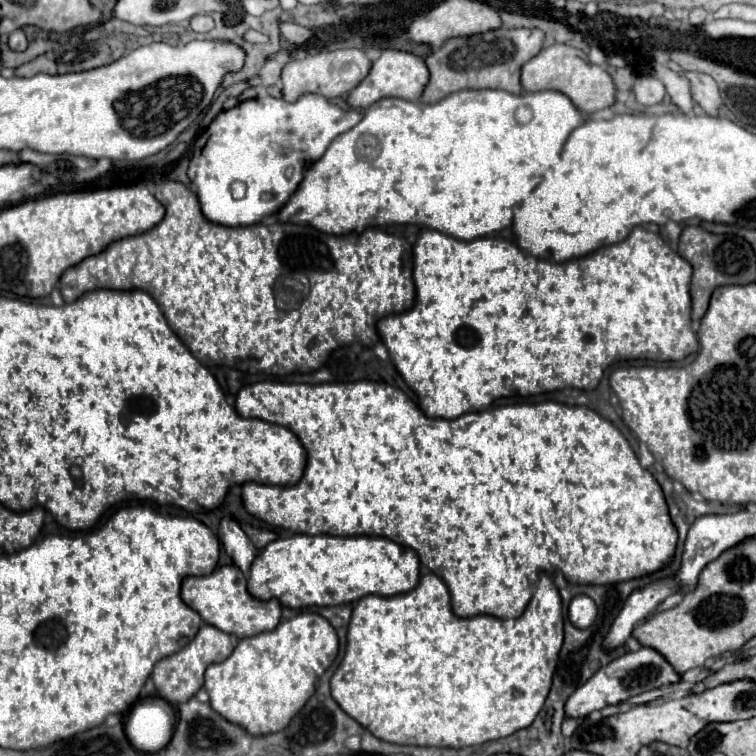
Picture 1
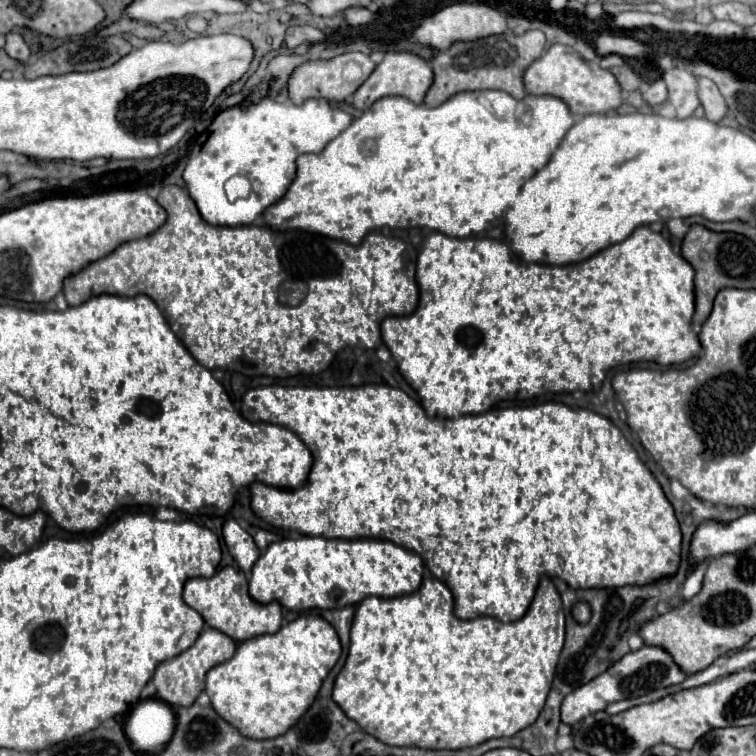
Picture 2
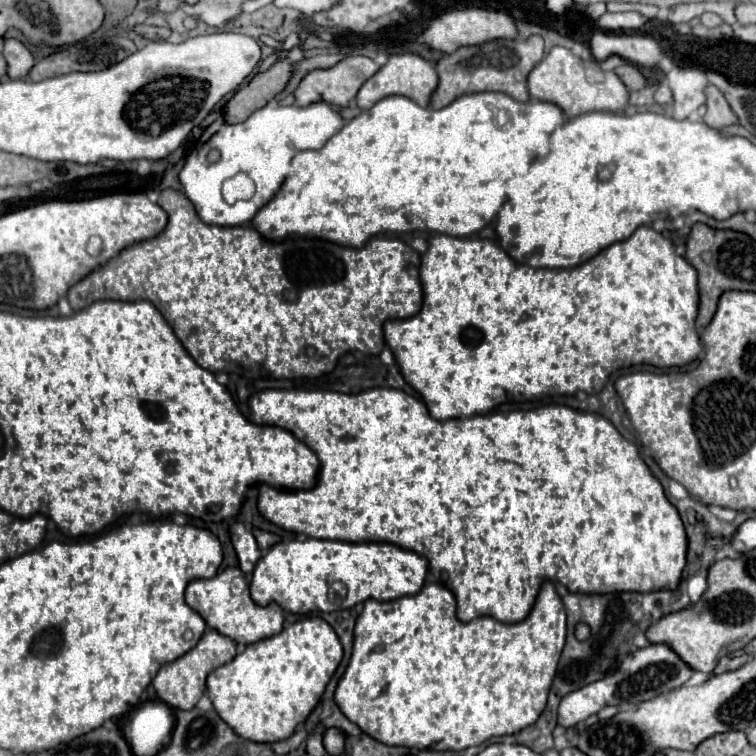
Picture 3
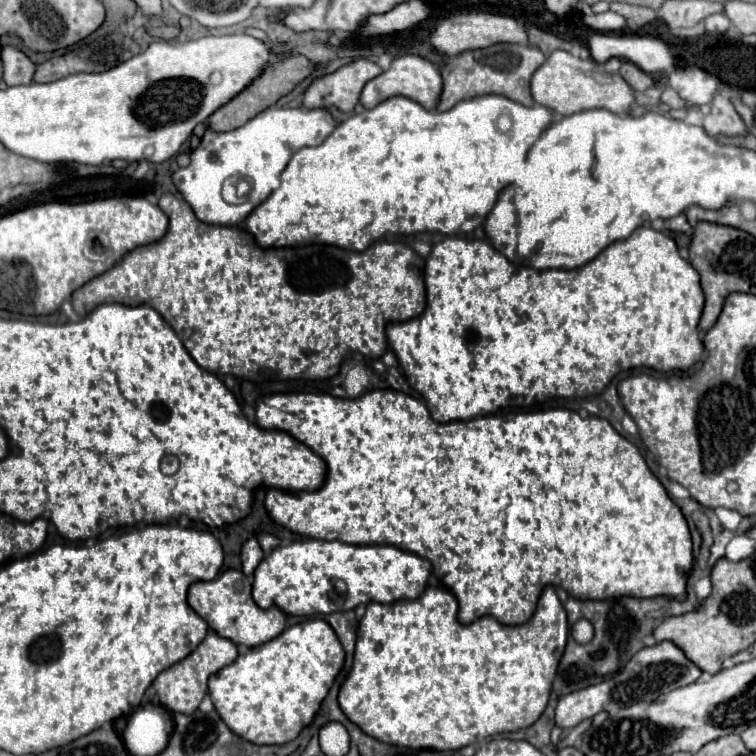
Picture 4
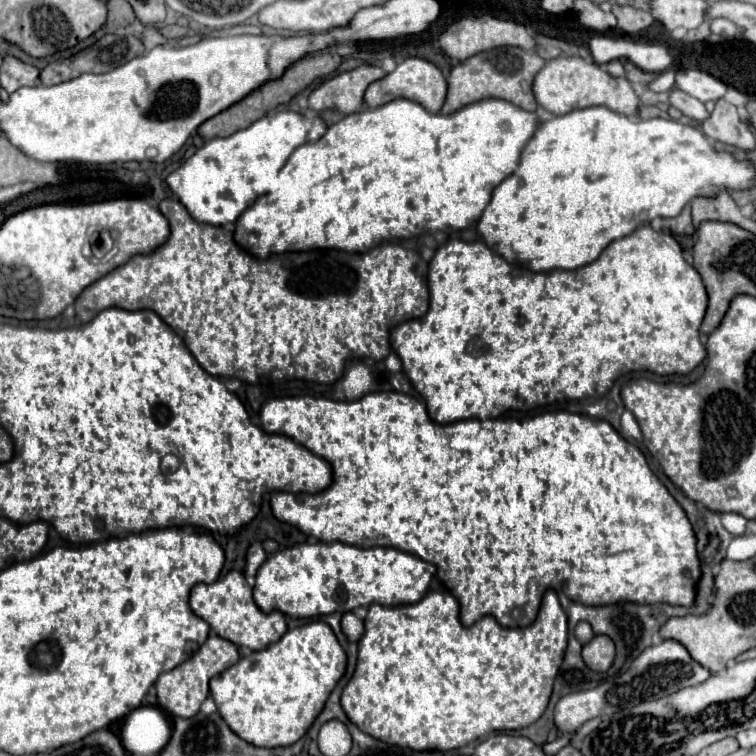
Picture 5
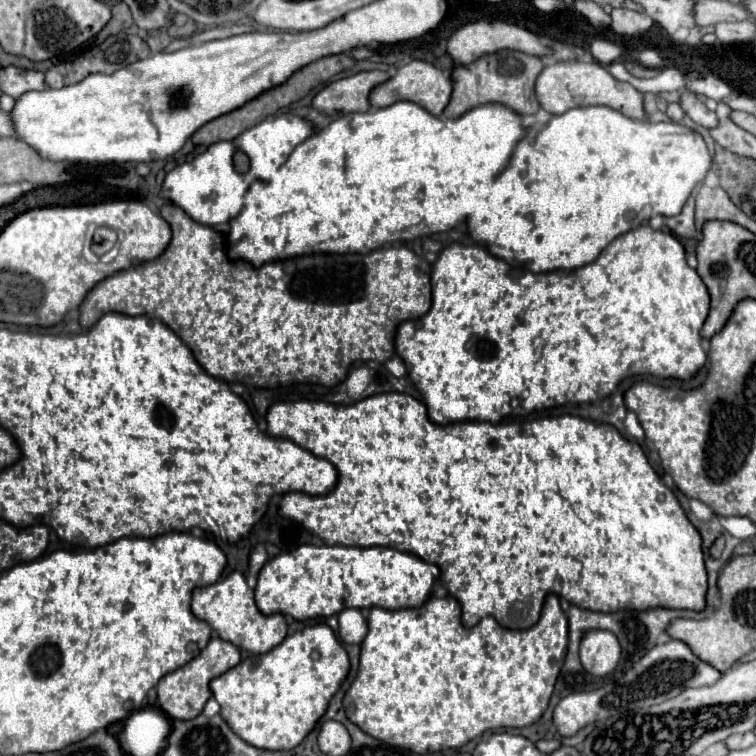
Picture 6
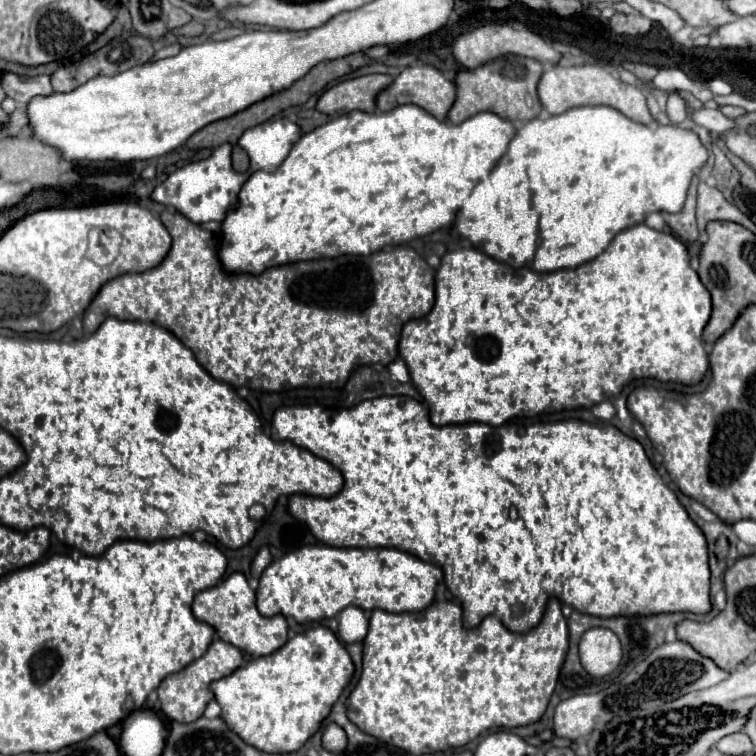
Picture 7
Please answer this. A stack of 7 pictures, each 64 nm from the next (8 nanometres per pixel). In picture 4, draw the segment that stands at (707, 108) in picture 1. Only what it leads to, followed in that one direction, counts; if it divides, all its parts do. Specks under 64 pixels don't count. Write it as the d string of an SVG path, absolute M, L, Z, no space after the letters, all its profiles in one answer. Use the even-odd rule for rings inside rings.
M722 94L712 100L712 112L704 118L704 130L710 136L722 134L728 138L748 134L748 128L744 128L744 120L740 120L740 114L736 112L734 104Z

